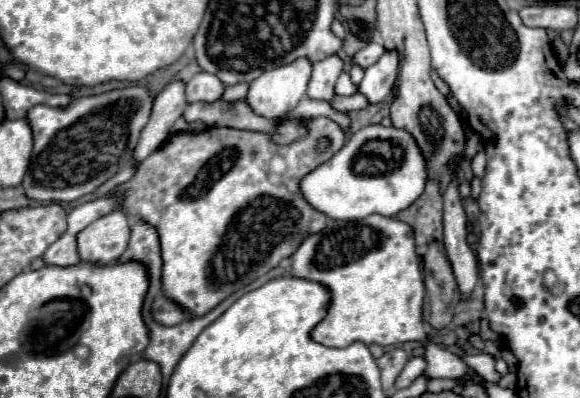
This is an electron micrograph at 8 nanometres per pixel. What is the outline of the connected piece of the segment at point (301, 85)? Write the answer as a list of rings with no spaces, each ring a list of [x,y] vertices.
[[[296,59],[292,65],[282,65],[272,71],[264,71],[256,81],[250,83],[246,103],[260,117],[280,119],[286,113],[294,111],[296,105],[300,103],[300,99],[306,95],[306,85],[310,81],[310,73],[312,73],[312,65],[310,65],[310,61],[304,61],[304,59]]]

